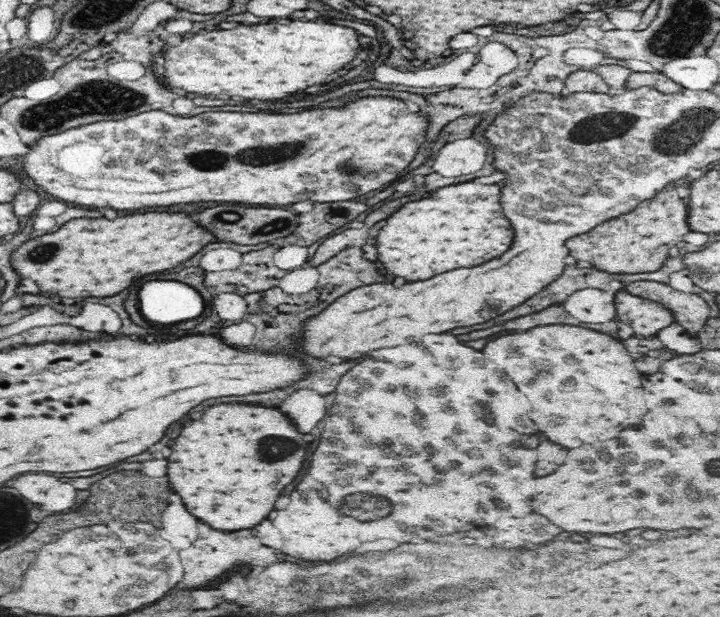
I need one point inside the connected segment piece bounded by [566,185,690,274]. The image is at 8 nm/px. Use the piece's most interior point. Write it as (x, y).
(640, 242)

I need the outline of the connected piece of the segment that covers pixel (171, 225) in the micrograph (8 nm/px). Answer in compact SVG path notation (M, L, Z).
M146 212L118 216L114 220L78 218L69 220L56 232L27 240L10 254L10 263L20 278L31 278L40 286L40 294L60 294L64 298L114 296L128 288L138 276L162 272L192 258L204 246L214 242L214 233L208 230L198 226L186 212Z

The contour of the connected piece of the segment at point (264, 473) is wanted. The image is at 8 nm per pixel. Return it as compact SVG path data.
M218 404L206 410L206 414L200 420L194 420L188 428L184 428L180 432L180 436L174 440L174 448L172 448L172 456L168 458L168 478L172 480L172 488L182 496L188 512L192 512L196 518L204 520L206 524L210 524L216 530L246 530L246 528L254 528L256 524L260 524L264 518L268 518L268 514L274 510L274 502L278 500L278 496L282 494L282 490L288 484L294 484L298 474L302 474L302 470L306 468L306 460L308 460L308 450L310 450L310 442L304 440L306 436L298 432L298 428L292 424L292 420L282 414L276 408L264 408L264 406L248 406L248 404Z

